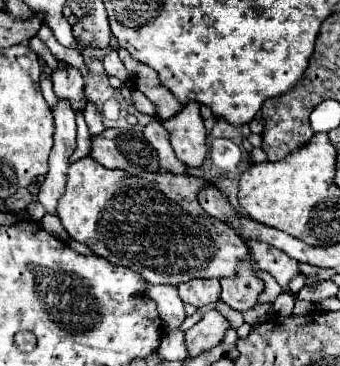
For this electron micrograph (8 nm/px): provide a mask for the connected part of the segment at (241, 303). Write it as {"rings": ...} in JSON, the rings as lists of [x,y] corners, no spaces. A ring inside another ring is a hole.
{"rings":[[[241,265],[237,277],[221,279],[221,299],[237,311],[247,311],[257,305],[257,295],[263,291],[263,281],[257,277],[255,269]]]}

